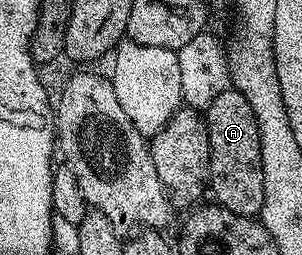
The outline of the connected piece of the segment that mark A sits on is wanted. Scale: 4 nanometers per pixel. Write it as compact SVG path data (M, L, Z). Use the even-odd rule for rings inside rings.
M228 89L217 93L213 101L205 108L207 132L209 133L209 173L207 181L209 191L213 194L214 202L220 207L229 209L238 215L248 217L258 216L265 201L265 177L261 169L261 137L257 133L257 117L253 117L253 109L249 101L241 97L241 93L234 89Z

